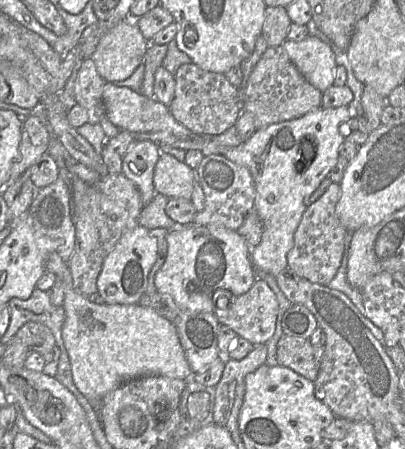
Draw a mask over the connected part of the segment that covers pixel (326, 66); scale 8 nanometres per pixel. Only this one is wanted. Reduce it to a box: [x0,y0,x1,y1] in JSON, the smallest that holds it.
[282,35,337,92]

